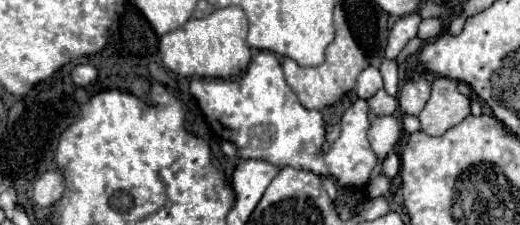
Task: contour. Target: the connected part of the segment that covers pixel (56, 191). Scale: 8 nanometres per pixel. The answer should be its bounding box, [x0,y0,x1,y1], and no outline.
[34,170,64,208]

